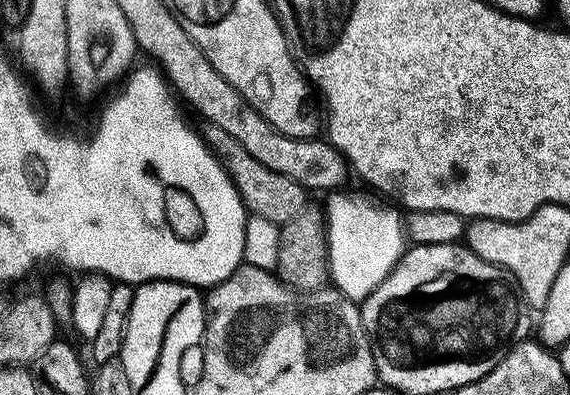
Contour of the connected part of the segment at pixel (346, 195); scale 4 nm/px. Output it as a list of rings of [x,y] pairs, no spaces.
[[[337,190],[327,197],[330,280],[335,291],[343,292],[349,298],[366,298],[378,290],[378,286],[382,286],[382,282],[386,282],[388,275],[400,265],[406,251],[406,224],[402,218],[400,221],[399,214],[395,212],[397,209],[391,203],[348,191]]]

